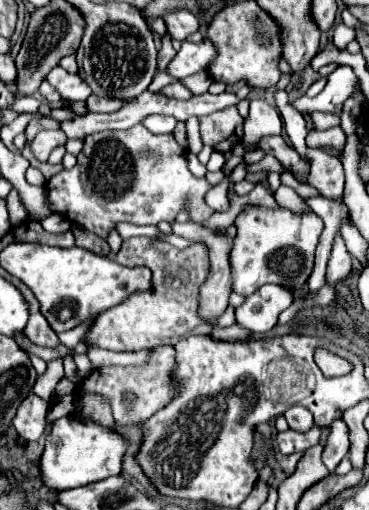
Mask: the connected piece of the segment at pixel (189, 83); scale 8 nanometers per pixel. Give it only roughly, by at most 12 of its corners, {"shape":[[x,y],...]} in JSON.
{"shape":[[206,72],[182,78],[192,94],[204,94],[212,84]]}

